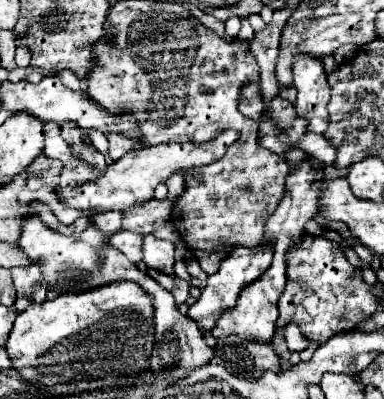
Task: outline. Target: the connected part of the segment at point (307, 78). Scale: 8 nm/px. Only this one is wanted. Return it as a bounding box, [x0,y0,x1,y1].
[292,54,330,134]

